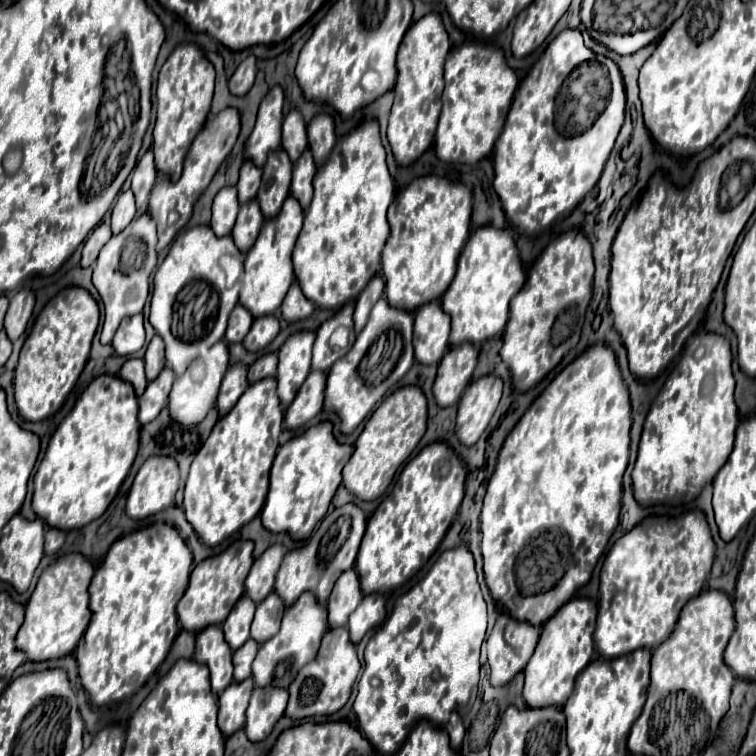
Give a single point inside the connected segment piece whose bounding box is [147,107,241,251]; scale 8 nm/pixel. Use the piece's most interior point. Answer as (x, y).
(214, 142)

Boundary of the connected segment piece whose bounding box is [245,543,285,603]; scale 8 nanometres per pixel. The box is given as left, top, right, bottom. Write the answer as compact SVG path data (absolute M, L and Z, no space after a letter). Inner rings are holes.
M275 543L271 547L267 547L261 557L255 559L255 563L245 579L245 595L249 595L255 603L263 601L273 591L275 575L277 575L283 555L285 555L283 545Z

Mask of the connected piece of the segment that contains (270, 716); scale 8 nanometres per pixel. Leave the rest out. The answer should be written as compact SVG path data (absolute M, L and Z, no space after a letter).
M255 687L249 707L245 733L249 741L263 741L279 717L285 713L289 693L279 687Z

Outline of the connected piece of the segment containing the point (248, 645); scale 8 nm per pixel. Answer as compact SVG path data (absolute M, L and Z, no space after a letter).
M253 639L245 641L245 645L241 649L233 651L233 665L235 665L233 677L237 681L243 681L245 677L251 675L251 663L253 663L257 651L259 651L259 643L253 641Z

